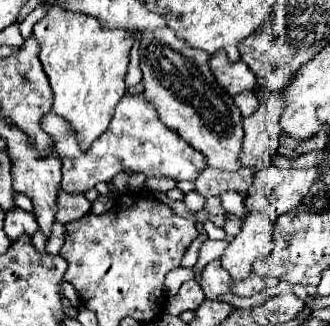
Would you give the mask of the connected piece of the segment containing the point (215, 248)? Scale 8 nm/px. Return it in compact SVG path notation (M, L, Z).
M207 239L201 246L198 254L198 261L193 267L195 271L194 279L197 282L201 281L201 272L203 268L211 261L219 259L226 247L228 242L226 240L211 240Z

